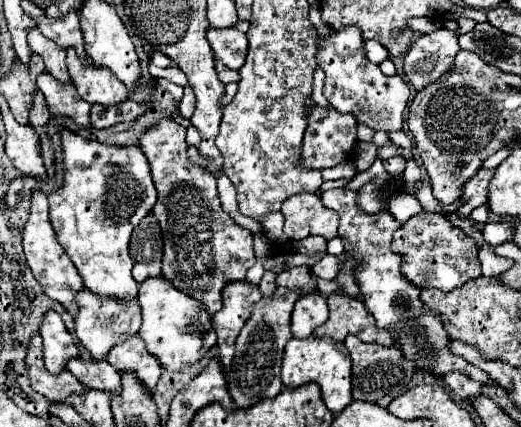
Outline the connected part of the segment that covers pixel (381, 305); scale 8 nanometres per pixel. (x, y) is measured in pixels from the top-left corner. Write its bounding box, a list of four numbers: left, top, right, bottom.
[321,189,495,387]

